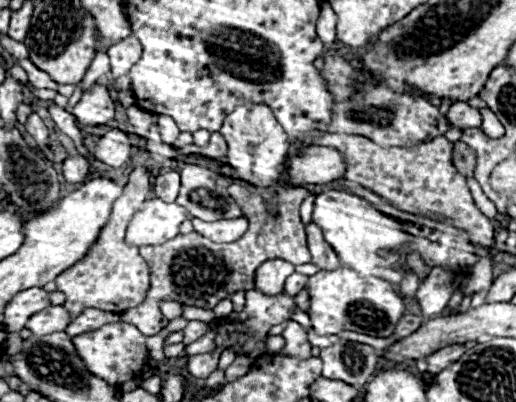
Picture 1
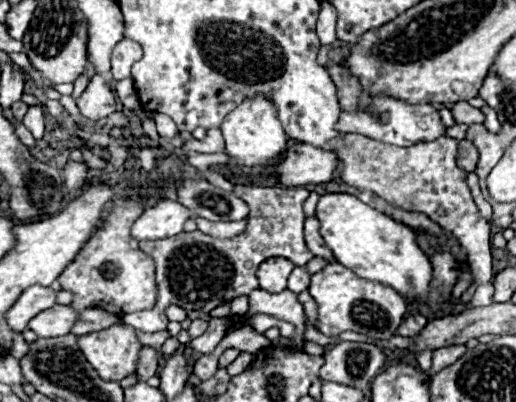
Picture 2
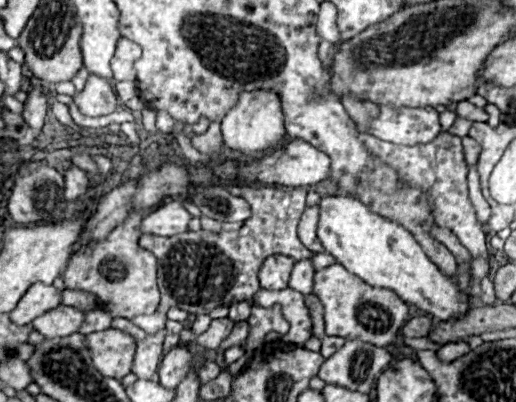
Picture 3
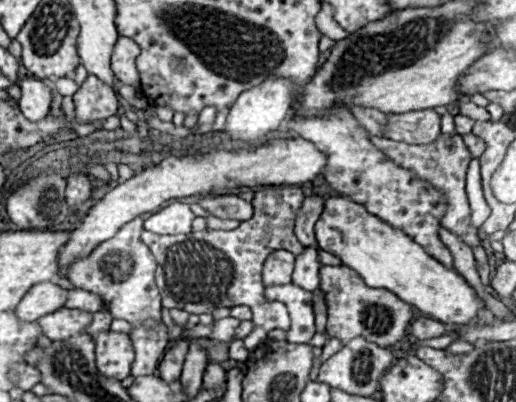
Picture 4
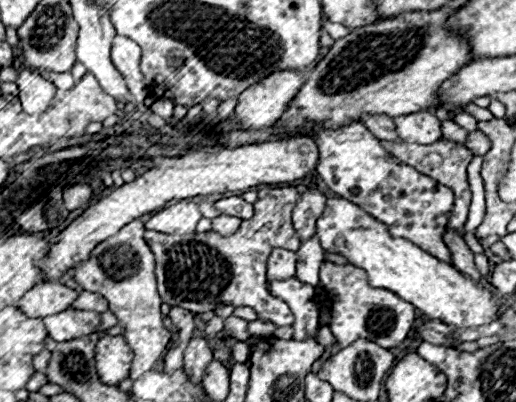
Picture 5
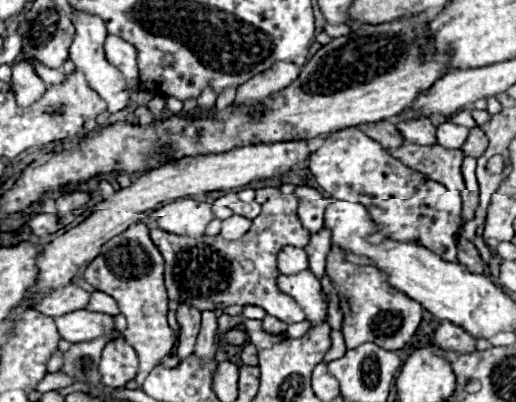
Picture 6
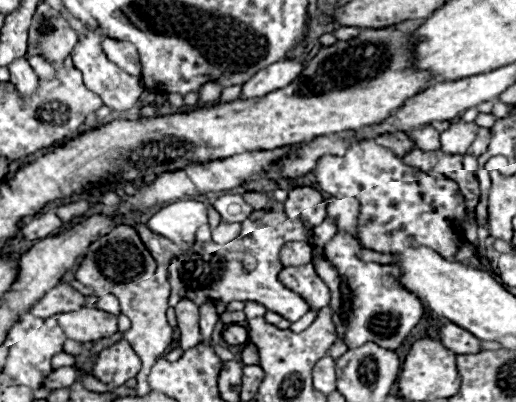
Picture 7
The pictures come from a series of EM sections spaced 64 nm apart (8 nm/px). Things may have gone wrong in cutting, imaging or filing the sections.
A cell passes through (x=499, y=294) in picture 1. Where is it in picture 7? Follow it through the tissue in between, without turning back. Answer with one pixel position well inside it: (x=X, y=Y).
(x=515, y=270)

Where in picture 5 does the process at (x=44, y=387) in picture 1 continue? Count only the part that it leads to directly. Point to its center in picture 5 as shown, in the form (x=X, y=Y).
(x=72, y=365)

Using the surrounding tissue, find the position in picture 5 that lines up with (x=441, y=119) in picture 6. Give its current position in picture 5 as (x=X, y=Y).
(x=447, y=119)

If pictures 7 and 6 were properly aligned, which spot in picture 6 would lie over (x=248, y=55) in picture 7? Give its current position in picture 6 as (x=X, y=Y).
(x=248, y=53)

